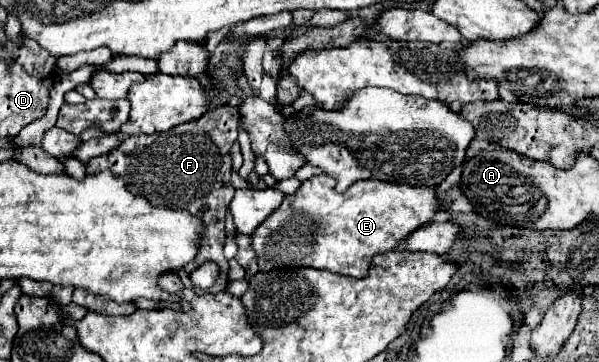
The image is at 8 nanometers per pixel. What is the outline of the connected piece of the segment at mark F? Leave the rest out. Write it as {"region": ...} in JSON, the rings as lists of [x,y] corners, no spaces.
{"region":[[[226,104],[224,108],[212,108],[198,120],[180,124],[166,132],[128,136],[126,140],[122,140],[118,148],[114,148],[104,156],[92,158],[86,164],[88,176],[94,176],[102,170],[110,170],[114,176],[124,180],[126,188],[134,196],[144,196],[154,206],[186,210],[202,220],[204,232],[198,242],[198,254],[192,260],[192,264],[186,264],[182,272],[178,272],[186,288],[192,288],[188,272],[192,272],[206,260],[214,260],[220,266],[220,278],[210,292],[222,292],[228,286],[228,260],[222,254],[222,246],[226,240],[224,234],[226,210],[230,200],[234,198],[234,186],[230,182],[232,174],[230,148],[238,138],[238,128],[240,128],[238,110]]]}

